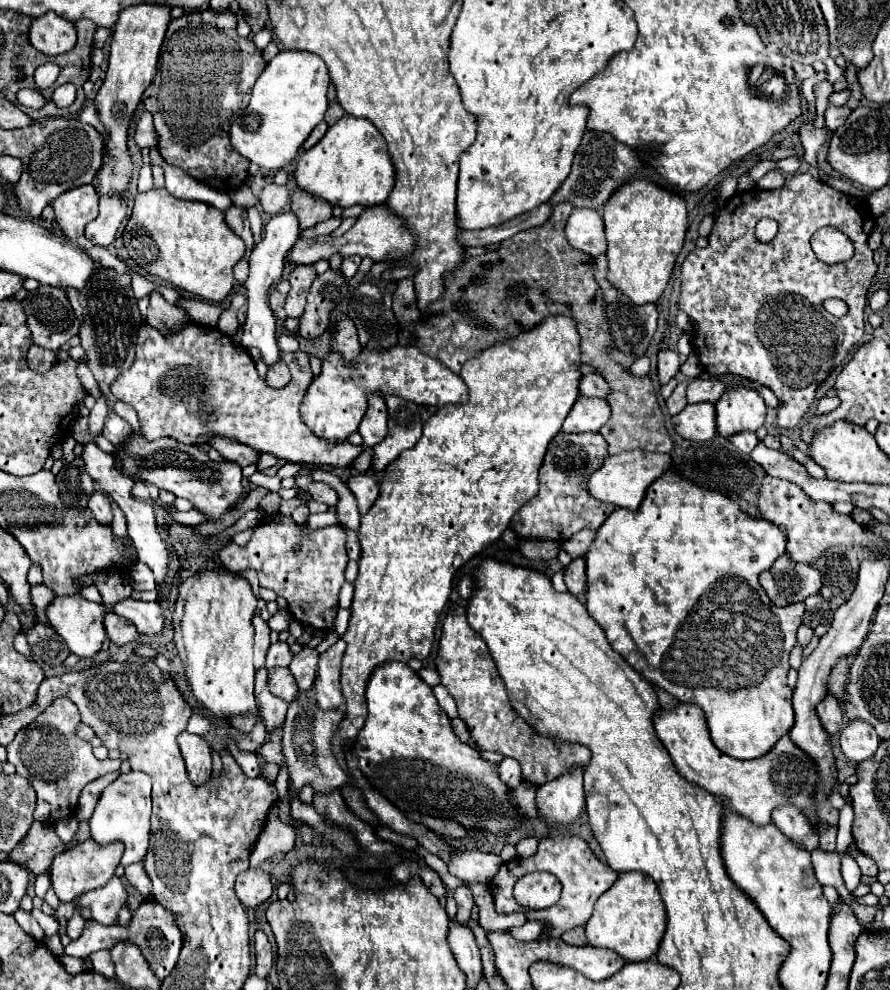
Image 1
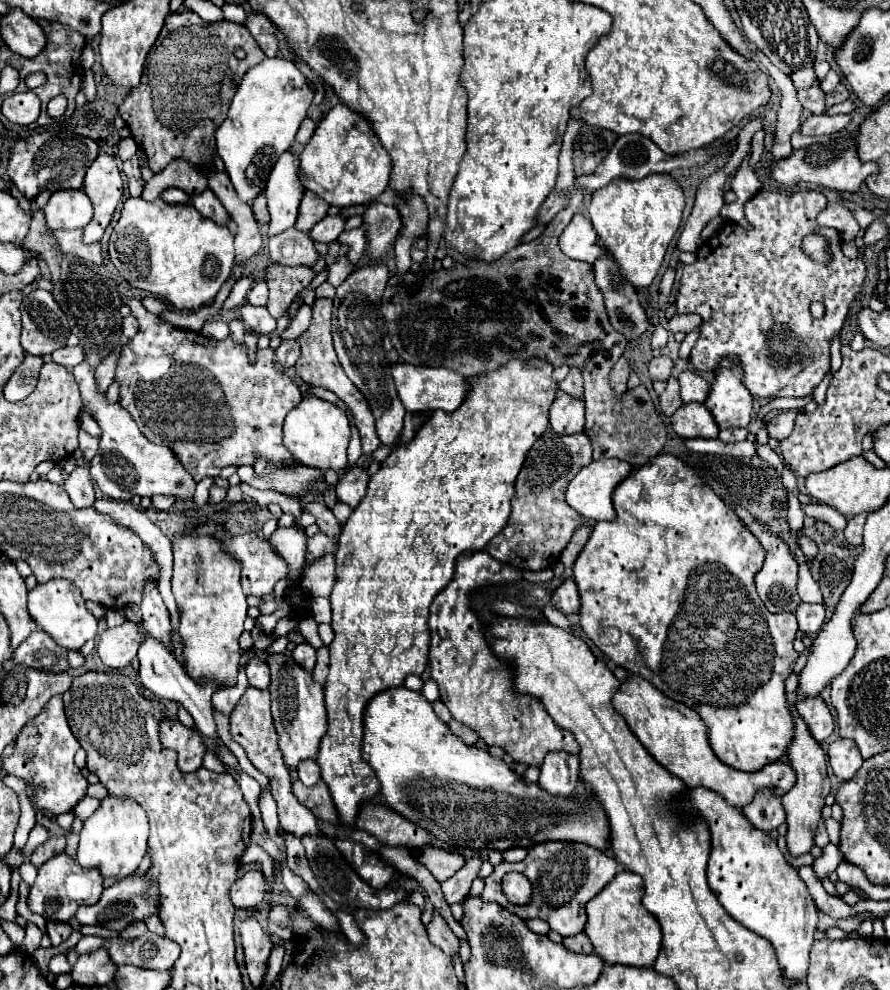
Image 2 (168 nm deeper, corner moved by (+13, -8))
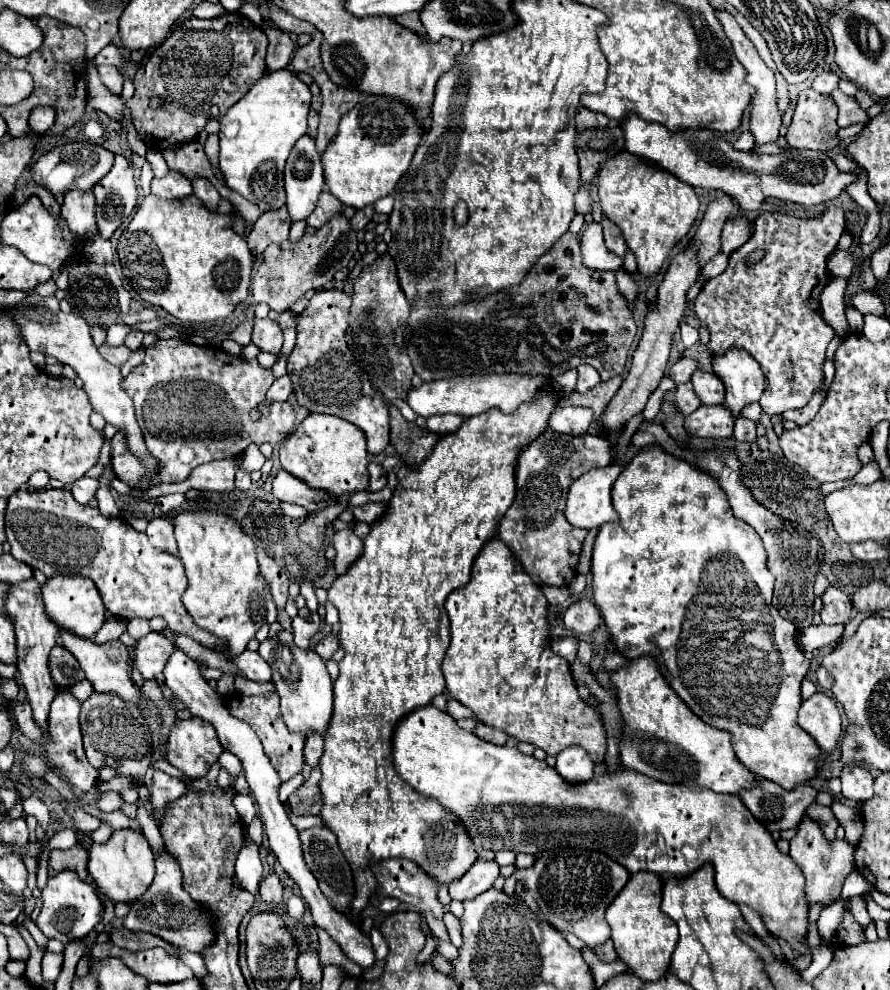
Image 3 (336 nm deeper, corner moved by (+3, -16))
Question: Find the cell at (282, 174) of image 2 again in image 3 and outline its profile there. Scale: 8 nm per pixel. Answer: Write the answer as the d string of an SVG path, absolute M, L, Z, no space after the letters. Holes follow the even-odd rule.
M306 134L292 148L284 172L286 208L290 222L306 220L310 216L310 212L316 208L322 186L324 176L320 154L314 148L314 140Z

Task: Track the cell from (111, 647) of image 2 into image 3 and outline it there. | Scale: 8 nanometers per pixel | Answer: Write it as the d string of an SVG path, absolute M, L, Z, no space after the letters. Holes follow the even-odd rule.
M150 632L144 638L136 640L132 668L138 670L146 680L162 674L166 658L172 654L172 644L160 636L160 632Z

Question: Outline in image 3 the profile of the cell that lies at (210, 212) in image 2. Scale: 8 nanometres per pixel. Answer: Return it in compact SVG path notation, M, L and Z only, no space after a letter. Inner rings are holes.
M194 180L192 188L194 188L194 196L198 196L208 210L212 210L212 212L218 210L218 204L220 204L222 196L218 194L218 190L210 182L206 182L206 180Z

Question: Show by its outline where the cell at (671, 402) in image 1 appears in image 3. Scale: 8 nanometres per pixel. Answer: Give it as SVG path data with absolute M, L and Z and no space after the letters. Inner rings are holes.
M690 382L678 384L678 386L676 386L676 408L678 408L684 416L688 416L688 414L692 414L698 406L700 406L700 400L698 400L698 396L694 394L692 384L690 384Z

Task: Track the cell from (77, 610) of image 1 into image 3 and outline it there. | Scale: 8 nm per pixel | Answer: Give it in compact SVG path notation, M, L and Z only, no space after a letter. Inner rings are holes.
M54 576L50 580L46 580L46 584L42 586L42 600L44 600L44 608L48 618L62 630L68 630L76 636L84 636L88 640L92 640L96 636L96 632L102 628L104 620L106 620L106 608L102 604L100 594L96 592L96 586L92 580L82 578L82 576Z

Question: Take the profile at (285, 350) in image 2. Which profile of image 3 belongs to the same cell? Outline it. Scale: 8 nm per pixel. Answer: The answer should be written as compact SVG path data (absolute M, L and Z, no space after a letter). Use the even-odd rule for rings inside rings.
M280 376L274 380L274 384L268 390L268 400L276 400L276 402L284 402L288 400L288 396L292 394L292 380L290 376Z

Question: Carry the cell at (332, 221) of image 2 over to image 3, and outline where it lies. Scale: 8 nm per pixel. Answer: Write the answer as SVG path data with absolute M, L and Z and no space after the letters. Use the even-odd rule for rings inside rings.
M366 206L366 208L362 208L362 210L356 210L354 218L350 220L352 230L354 230L354 232L362 230L362 228L372 220L372 216L374 216L374 206Z

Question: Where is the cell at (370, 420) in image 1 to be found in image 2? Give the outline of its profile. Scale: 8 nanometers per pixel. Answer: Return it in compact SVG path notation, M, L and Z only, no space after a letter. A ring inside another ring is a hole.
M316 298L314 304L312 304L312 322L310 322L308 330L302 336L298 336L300 358L298 358L296 366L294 366L296 368L296 376L302 378L312 388L326 388L326 390L334 392L348 406L348 410L356 418L356 428L360 430L362 450L364 450L364 454L372 454L380 446L380 440L378 440L378 434L376 434L376 426L374 426L374 416L372 416L362 392L358 392L358 388L352 384L352 380L342 370L342 364L340 364L340 360L336 356L336 350L334 350L334 344L332 344L330 320L332 320L332 300L330 298Z

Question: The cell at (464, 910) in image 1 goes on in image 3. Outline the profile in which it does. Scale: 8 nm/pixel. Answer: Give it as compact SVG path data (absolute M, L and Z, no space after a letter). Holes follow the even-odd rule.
M476 860L476 864L472 864L472 868L460 880L454 880L448 886L450 898L458 900L458 902L472 900L478 894L490 890L496 878L498 878L498 864L494 860L492 862Z

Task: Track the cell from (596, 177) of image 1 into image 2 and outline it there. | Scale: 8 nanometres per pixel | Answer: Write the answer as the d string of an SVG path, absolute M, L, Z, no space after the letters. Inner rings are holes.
M584 124L574 140L574 166L576 176L590 174L606 158L616 142L616 134L606 128L594 128Z

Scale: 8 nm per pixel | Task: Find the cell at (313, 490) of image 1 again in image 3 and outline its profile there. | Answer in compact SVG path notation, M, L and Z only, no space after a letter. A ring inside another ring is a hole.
M344 528L344 530L338 530L334 534L334 540L332 540L334 548L336 548L336 558L334 558L334 570L336 574L344 574L346 568L360 556L362 552L362 540L350 530L350 528Z

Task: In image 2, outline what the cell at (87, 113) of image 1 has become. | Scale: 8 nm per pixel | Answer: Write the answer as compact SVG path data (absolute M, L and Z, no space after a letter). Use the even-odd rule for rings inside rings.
M100 152L98 160L88 168L82 190L88 194L94 206L94 218L84 228L84 242L98 242L112 220L112 214L122 200L124 180L120 176L114 156Z

